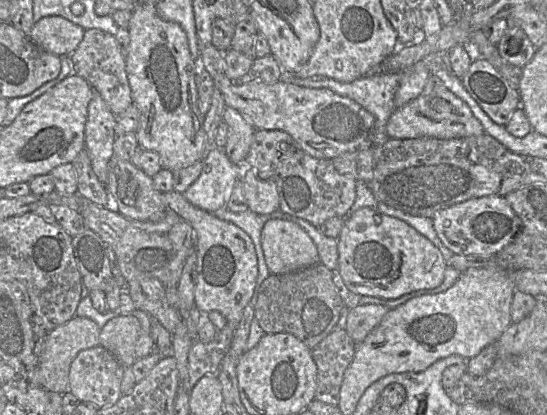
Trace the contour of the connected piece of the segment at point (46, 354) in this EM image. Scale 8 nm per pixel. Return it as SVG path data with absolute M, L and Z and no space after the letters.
M74 316L68 322L56 327L47 335L44 349L37 366L29 372L29 380L35 386L64 394L69 389L70 367L82 350L100 345L101 328L90 318Z

